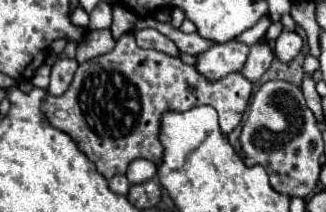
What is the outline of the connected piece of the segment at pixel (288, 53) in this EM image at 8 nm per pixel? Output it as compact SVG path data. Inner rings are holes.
M284 31L276 43L274 43L274 53L280 61L292 61L302 49L302 35L298 31Z

